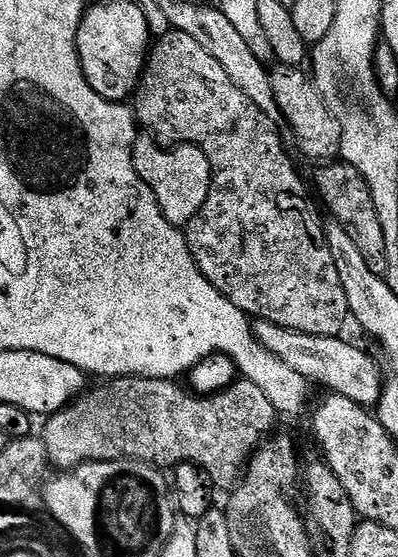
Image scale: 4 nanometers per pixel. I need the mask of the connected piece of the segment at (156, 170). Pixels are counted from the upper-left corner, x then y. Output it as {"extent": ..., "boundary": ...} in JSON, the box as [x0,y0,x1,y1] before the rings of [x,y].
{"extent":[132,132,212,228],"boundary":[[[147,132],[137,133],[136,142],[132,145],[132,159],[138,176],[146,180],[146,188],[154,192],[154,200],[158,200],[158,208],[162,208],[162,216],[166,216],[170,224],[186,228],[190,220],[198,216],[202,204],[206,204],[206,196],[210,196],[210,184],[212,183],[210,160],[206,160],[206,156],[197,146],[182,145],[165,148]]]}

